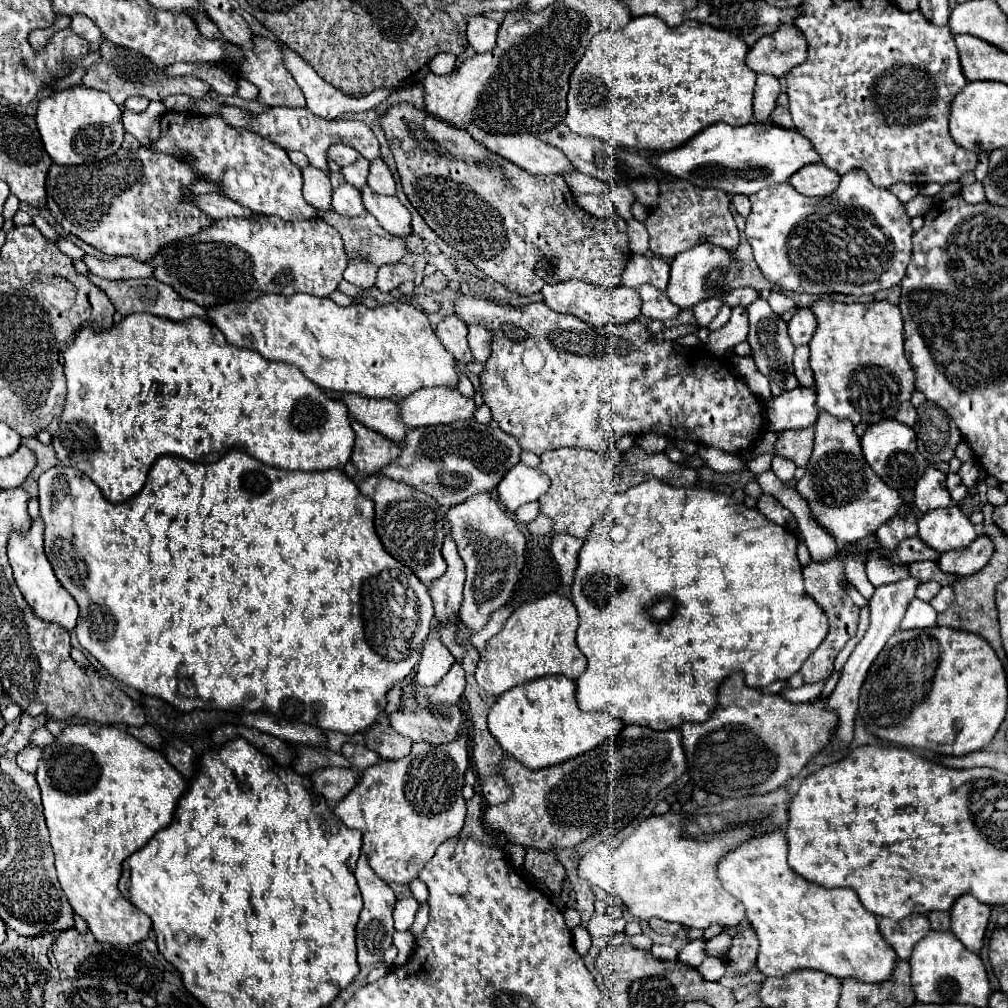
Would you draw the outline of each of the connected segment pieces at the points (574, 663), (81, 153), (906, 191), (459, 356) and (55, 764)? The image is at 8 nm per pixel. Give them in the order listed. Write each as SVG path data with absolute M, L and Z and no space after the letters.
M551 593L547 597L521 605L509 615L503 629L487 641L475 673L479 687L487 693L501 695L511 687L555 673L577 681L587 665L585 655L575 643L577 625L577 609L565 595Z
M83 85L55 91L41 99L37 105L37 129L53 163L67 167L95 163L117 153L125 135L121 107L107 93Z
M895 183L889 187L889 191L893 191L901 199L901 203L907 203L909 199L913 199L919 193L917 185L909 185L909 183Z
M449 315L445 317L439 325L437 325L437 337L443 343L443 347L455 357L455 361L459 365L467 365L473 361L471 357L471 349L467 343L467 323L457 317L457 315Z
M67 725L59 737L55 737L53 743L41 747L43 749L43 757L39 759L39 769L37 769L37 783L39 783L39 789L41 789L41 799L43 799L43 813L45 813L45 819L47 819L47 829L49 829L49 835L51 835L51 847L53 847L53 853L55 853L55 867L57 867L57 873L59 873L59 883L69 899L69 905L73 907L73 911L85 919L85 923L89 925L89 931L93 933L93 937L103 943L103 941L109 941L111 945L133 945L133 943L141 943L147 939L149 931L151 931L151 919L147 915L143 915L143 911L139 911L133 903L129 903L121 891L117 889L117 881L121 877L121 865L123 861L135 853L137 849L141 849L157 831L161 831L163 827L167 827L171 823L171 817L173 817L173 811L177 807L177 801L179 797L185 793L187 789L187 783L185 779L175 771L175 767L171 767L163 753L157 751L157 749L151 749L147 745L143 745L141 741L137 741L133 735L129 735L127 731L121 731L117 727L103 727L103 725Z

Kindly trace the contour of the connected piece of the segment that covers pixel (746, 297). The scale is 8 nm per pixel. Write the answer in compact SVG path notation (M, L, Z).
M745 287L745 289L735 289L735 291L731 291L731 293L727 293L725 297L723 297L723 301L727 303L727 305L731 305L731 307L749 307L751 305L751 301L755 301L759 297L759 293L755 291L755 289L749 289L749 287Z

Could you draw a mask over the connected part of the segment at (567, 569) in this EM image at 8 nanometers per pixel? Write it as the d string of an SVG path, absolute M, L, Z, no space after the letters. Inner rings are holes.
M569 533L553 535L553 539L551 539L551 553L559 565L565 589L569 589L569 585L573 581L573 571L577 567L577 553L579 553L581 545L583 545L583 539L573 537Z

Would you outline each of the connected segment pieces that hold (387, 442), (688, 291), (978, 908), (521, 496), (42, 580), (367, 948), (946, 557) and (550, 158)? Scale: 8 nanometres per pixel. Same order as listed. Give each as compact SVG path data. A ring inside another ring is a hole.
M353 419L351 427L355 431L355 447L351 459L357 469L373 475L377 473L377 469L381 469L401 453L401 447L395 441L365 427L363 423Z
M697 245L685 253L679 253L671 263L671 279L667 285L667 297L681 309L693 307L699 301L709 297L719 297L727 291L727 285L739 277L741 263L735 255L727 253L727 249L719 249L715 245Z
M963 895L951 907L951 931L967 949L979 953L989 915L991 915L989 905L977 901L971 895Z
M523 463L507 471L507 475L501 479L497 487L499 501L509 513L515 513L521 505L529 501L539 501L539 497L547 493L547 489L549 477L543 471L527 467Z
M33 519L29 531L11 531L9 543L7 543L7 555L9 555L9 563L13 567L13 575L15 581L23 593L23 597L29 601L33 613L43 619L43 621L51 621L61 625L63 629L71 631L75 627L77 621L77 605L75 599L61 587L61 583L57 581L51 563L47 561L47 555L43 551L43 521Z
M359 857L355 877L357 877L359 889L363 895L363 903L365 903L359 923L357 923L357 961L359 961L359 965L377 965L377 963L381 963L383 953L391 947L391 937L395 933L395 929L393 929L395 893L391 891L391 887L383 879L379 879L375 875L367 857Z
M979 535L967 549L955 549L951 553L943 553L939 559L939 567L945 573L971 575L981 571L987 565L987 561L991 559L991 553L995 553L991 539Z
M467 125L465 131L471 137L475 137L475 141L483 143L485 149L491 149L491 153L519 165L521 169L525 169L531 175L567 173L573 169L569 165L567 157L559 149L539 141L535 135L529 135L529 133L507 133L507 135L485 133L485 131L479 131L475 125Z

